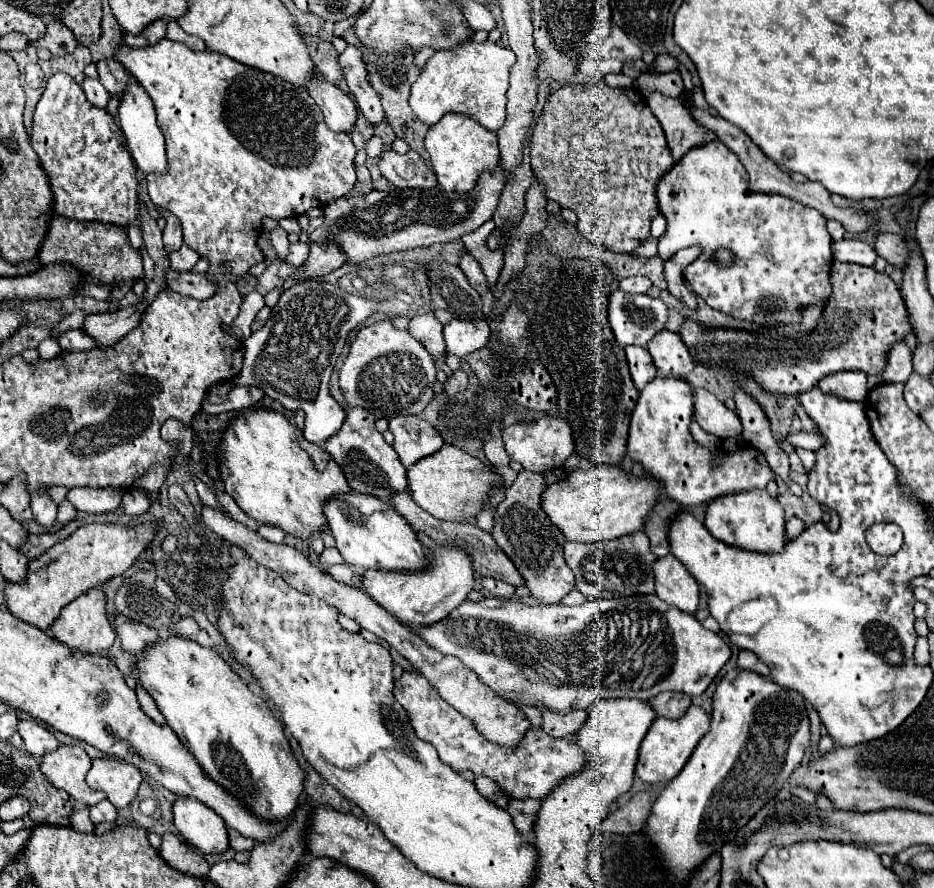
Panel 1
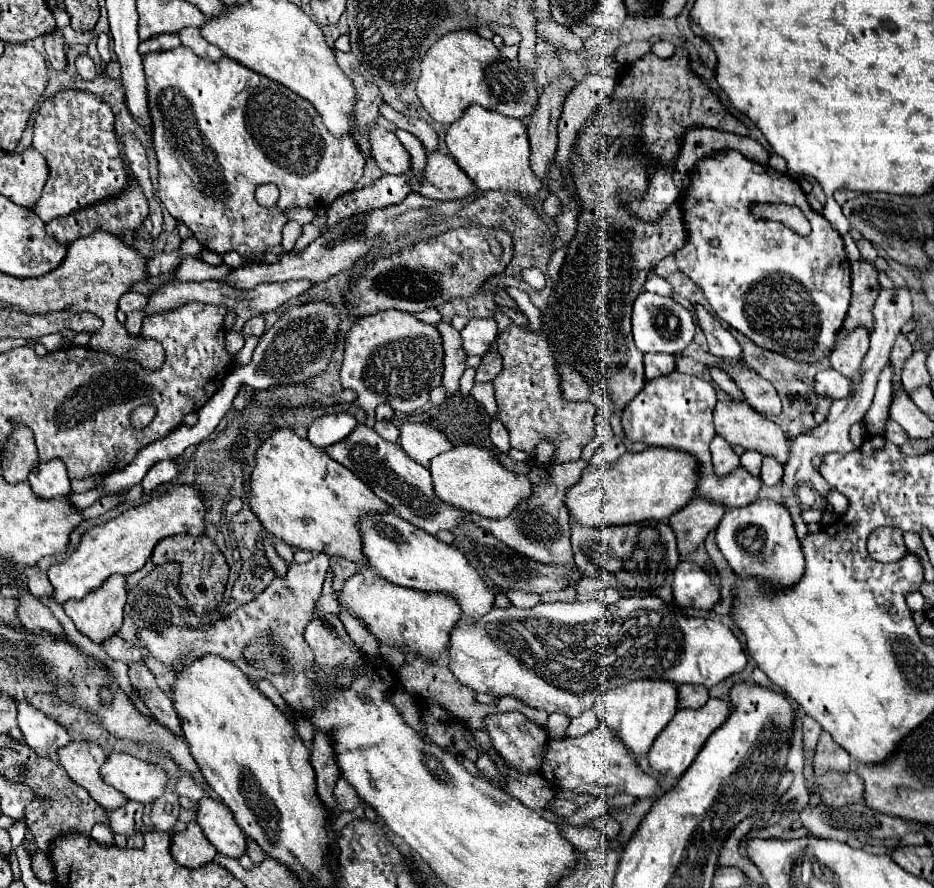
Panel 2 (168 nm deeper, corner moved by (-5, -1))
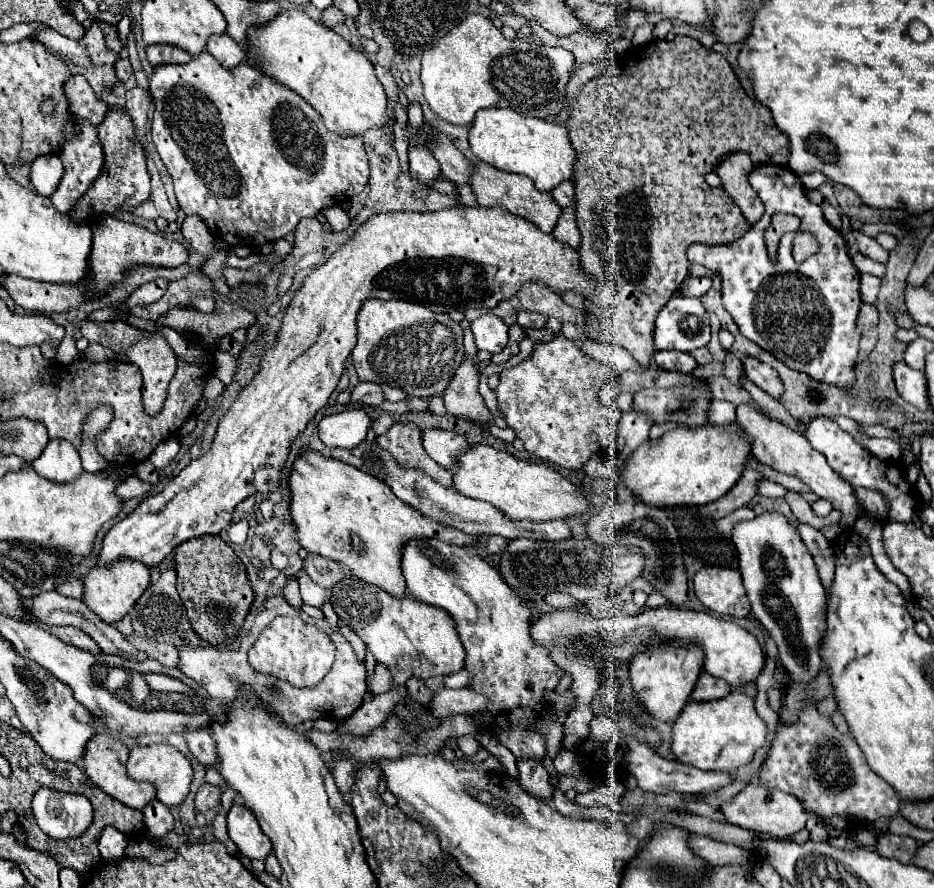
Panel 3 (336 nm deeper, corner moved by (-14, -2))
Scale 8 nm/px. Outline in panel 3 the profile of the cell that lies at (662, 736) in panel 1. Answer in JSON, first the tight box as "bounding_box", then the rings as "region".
{"bounding_box":[672,692,766,772],"region":[[[730,692],[726,698],[712,700],[712,702],[688,702],[684,710],[680,712],[678,720],[672,726],[672,752],[676,756],[676,762],[696,766],[700,770],[720,770],[720,772],[732,772],[738,766],[744,766],[752,760],[754,752],[762,748],[766,738],[766,724],[760,720],[760,716],[754,710],[754,700],[748,698],[742,692]]]}

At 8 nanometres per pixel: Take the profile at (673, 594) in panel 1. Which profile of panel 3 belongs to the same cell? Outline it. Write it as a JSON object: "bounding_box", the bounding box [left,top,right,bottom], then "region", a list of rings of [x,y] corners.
{"bounding_box":[694,566,750,618],"region":[[[706,566],[694,576],[694,592],[712,612],[738,618],[750,612],[750,602],[738,570]]]}

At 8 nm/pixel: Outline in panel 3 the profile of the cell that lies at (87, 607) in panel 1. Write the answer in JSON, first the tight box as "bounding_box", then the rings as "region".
{"bounding_box":[84,560,150,624],"region":[[[120,560],[116,562],[112,568],[94,568],[84,576],[84,604],[96,612],[96,616],[108,624],[116,624],[118,620],[122,620],[128,610],[134,606],[134,602],[142,596],[142,592],[146,590],[148,582],[150,582],[150,570],[140,564],[140,562],[132,562],[132,560]]]}

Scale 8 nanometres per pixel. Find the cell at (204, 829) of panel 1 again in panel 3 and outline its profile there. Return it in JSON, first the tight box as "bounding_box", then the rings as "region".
{"bounding_box":[226,804,272,860],"region":[[[234,804],[226,816],[228,836],[238,846],[238,852],[250,860],[264,860],[272,850],[270,840],[260,830],[256,818],[242,804]]]}

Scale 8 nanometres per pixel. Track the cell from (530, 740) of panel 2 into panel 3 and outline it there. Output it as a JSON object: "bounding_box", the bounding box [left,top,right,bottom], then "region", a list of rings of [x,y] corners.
{"bounding_box":[518,758,552,798],"region":[[[520,758],[518,760],[518,782],[526,788],[528,794],[538,796],[538,798],[552,798],[552,786],[550,786],[550,776],[544,768],[544,762],[540,758]]]}

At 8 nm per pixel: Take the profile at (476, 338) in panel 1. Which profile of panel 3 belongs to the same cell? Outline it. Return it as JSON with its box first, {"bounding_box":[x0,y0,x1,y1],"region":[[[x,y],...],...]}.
{"bounding_box":[472,314,508,354],"region":[[[484,314],[472,322],[474,342],[478,350],[498,354],[508,342],[508,326],[494,314]]]}

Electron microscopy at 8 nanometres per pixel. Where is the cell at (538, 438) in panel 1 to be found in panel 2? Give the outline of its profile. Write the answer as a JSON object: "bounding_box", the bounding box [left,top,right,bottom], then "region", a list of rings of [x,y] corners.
{"bounding_box":[533,441,555,465],"region":[[[541,441],[541,443],[537,445],[533,457],[537,459],[539,465],[547,465],[547,463],[553,459],[553,449],[555,449],[555,447],[553,447],[549,441]]]}

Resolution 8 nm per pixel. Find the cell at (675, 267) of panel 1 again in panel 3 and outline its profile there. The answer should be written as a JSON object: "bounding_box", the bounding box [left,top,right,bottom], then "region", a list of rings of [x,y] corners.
{"bounding_box":[742,354,782,398],"region":[[[746,354],[742,358],[742,370],[746,372],[750,382],[760,386],[770,396],[774,396],[774,398],[782,396],[782,382],[780,382],[776,370],[772,370],[768,364],[764,364],[764,362],[756,360],[756,358],[748,358],[748,354]]]}

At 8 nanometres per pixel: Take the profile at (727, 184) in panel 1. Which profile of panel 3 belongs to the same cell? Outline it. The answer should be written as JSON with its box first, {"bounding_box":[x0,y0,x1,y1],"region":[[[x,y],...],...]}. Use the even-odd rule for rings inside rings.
{"bounding_box":[688,164,862,388],"region":[[[772,164],[754,166],[748,180],[750,180],[750,186],[762,198],[762,202],[766,204],[766,214],[744,236],[740,236],[738,240],[734,240],[730,244],[690,246],[688,260],[708,268],[710,272],[714,272],[722,278],[722,304],[728,310],[728,314],[732,316],[732,320],[738,324],[742,336],[756,342],[760,348],[768,350],[770,354],[774,354],[774,358],[778,358],[792,370],[804,372],[814,380],[838,384],[842,388],[850,386],[854,382],[854,364],[858,360],[860,334],[856,332],[856,316],[858,316],[862,300],[860,300],[860,272],[848,254],[846,240],[838,230],[834,230],[826,222],[822,208],[808,200],[800,178],[788,166],[772,166]],[[776,212],[798,216],[802,220],[798,232],[816,234],[818,242],[820,242],[820,252],[816,256],[804,260],[802,264],[798,264],[792,256],[794,232],[788,232],[780,238],[776,258],[770,258],[766,244],[764,244],[766,242],[764,234]]]}

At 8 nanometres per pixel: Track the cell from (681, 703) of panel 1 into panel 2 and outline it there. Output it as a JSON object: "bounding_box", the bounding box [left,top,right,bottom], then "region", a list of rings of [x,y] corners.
{"bounding_box":[677,685,709,709],"region":[[[679,685],[677,691],[681,709],[699,709],[709,699],[709,689],[703,685]]]}

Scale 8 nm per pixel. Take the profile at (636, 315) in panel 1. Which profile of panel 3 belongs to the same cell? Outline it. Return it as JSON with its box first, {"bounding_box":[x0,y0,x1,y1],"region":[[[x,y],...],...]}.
{"bounding_box":[654,296,710,352],"region":[[[672,296],[654,320],[658,350],[692,352],[710,340],[710,320],[698,298]]]}

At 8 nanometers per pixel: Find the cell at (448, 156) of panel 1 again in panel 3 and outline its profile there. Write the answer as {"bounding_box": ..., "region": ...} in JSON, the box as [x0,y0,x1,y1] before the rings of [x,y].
{"bounding_box":[468,108,576,192],"region":[[[484,108],[476,112],[474,124],[468,132],[468,142],[472,152],[482,162],[510,174],[528,176],[540,192],[550,192],[560,182],[572,178],[572,164],[576,154],[568,140],[568,130],[556,122],[526,118],[512,108]]]}

